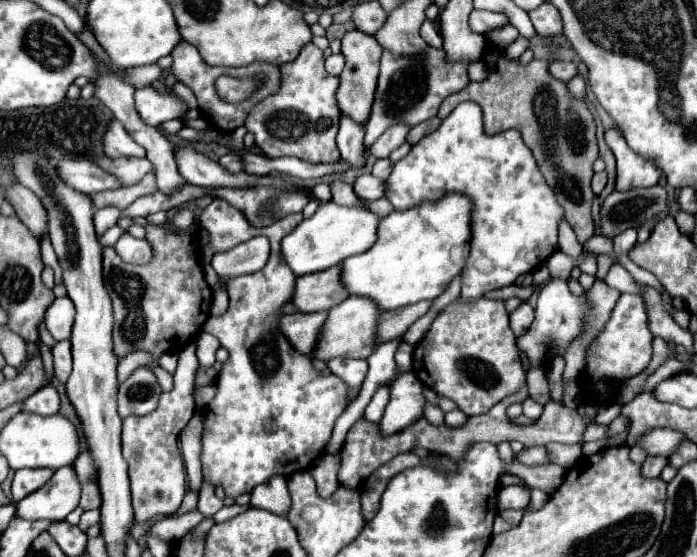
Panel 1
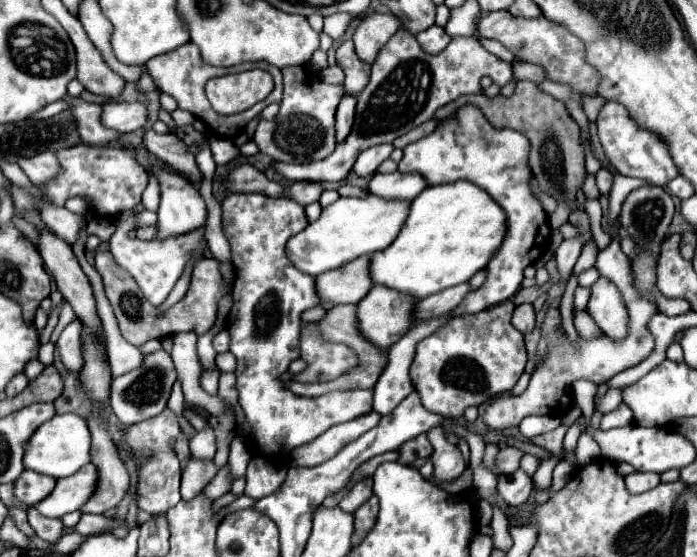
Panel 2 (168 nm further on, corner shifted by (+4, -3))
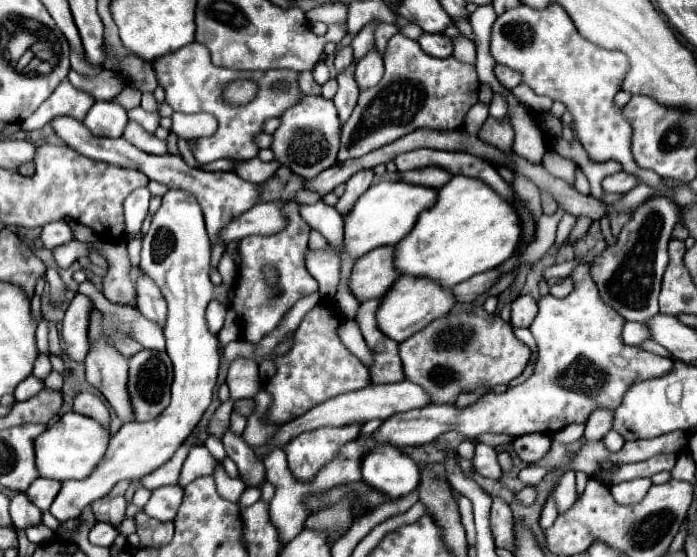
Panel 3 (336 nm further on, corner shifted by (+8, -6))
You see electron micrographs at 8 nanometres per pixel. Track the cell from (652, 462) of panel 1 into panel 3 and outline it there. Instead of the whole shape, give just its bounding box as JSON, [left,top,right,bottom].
[611,478,651,506]

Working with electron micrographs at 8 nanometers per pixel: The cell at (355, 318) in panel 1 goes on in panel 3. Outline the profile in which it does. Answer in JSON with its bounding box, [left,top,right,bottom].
[377,276,457,342]

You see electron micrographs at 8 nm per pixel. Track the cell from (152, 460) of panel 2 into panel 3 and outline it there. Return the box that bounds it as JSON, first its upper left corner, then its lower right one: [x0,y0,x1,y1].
[143,486,185,522]

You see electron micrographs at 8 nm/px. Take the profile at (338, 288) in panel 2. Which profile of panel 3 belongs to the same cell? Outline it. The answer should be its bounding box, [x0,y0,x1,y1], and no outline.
[349,246,399,302]

